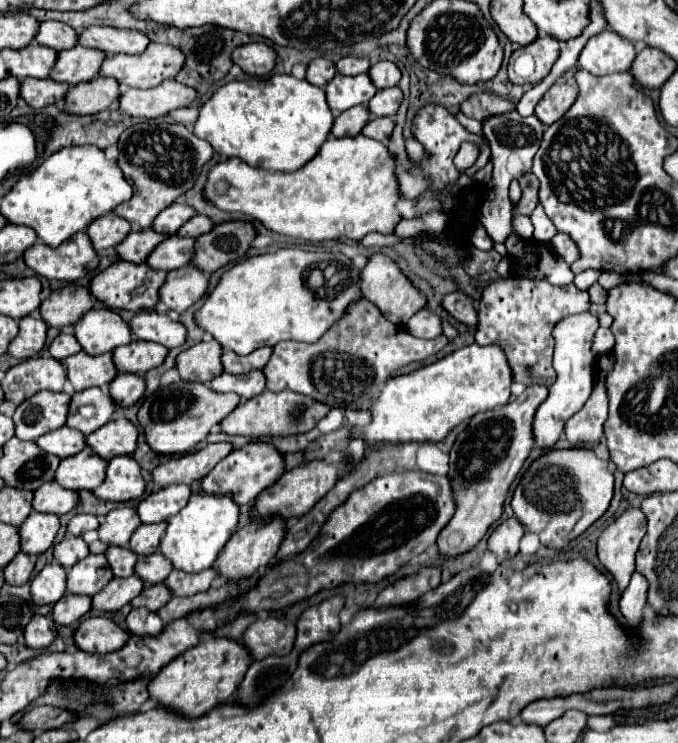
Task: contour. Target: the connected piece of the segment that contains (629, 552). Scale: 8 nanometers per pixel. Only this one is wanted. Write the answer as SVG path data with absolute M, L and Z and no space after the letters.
M628 507L598 537L598 559L624 591L634 573L634 553L646 535L646 519L638 507Z

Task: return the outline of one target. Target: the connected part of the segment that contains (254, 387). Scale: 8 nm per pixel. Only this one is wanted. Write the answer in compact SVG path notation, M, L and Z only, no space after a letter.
M250 371L248 375L228 375L222 373L212 381L212 389L226 393L226 391L234 391L242 397L242 401L252 399L256 395L260 395L266 389L266 379L264 379L264 371Z

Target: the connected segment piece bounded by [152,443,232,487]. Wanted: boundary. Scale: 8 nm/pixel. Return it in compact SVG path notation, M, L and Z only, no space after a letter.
M214 443L206 445L198 451L190 451L186 455L180 455L176 459L170 459L164 465L158 465L152 471L152 479L158 487L168 487L172 483L184 483L192 485L200 479L204 479L210 469L222 461L232 451L230 443Z

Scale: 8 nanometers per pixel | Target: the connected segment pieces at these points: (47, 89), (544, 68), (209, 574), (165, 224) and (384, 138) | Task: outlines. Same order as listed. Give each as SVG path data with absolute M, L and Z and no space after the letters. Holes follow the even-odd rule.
M24 79L20 87L20 97L34 109L42 109L46 105L58 103L66 97L70 85L56 83L54 79Z
M538 37L538 39L532 41L530 45L520 47L520 49L516 49L516 51L512 53L510 65L508 65L508 77L510 77L512 83L518 83L518 85L538 83L538 81L542 81L542 79L550 73L550 69L552 69L552 65L556 63L558 55L560 55L560 43L558 43L556 39L552 39L552 37ZM520 53L530 53L530 55L534 57L534 61L536 61L536 71L534 71L528 79L518 77L518 75L514 73L514 69L512 69L512 63L514 63L514 59L516 59Z
M210 567L208 571L200 571L196 575L184 575L184 571L172 571L166 579L166 585L172 589L174 595L180 597L188 597L188 595L196 595L200 591L208 591L210 583L220 577L220 571L216 571L216 567Z
M176 201L170 207L166 207L152 223L152 227L156 227L156 231L162 233L176 233L188 219L192 219L196 215L196 211L192 211L192 207L188 207L188 203L184 201Z
M376 117L376 119L370 119L368 125L362 129L364 135L368 135L370 139L378 139L384 145L388 143L392 131L394 131L394 119L392 117Z

